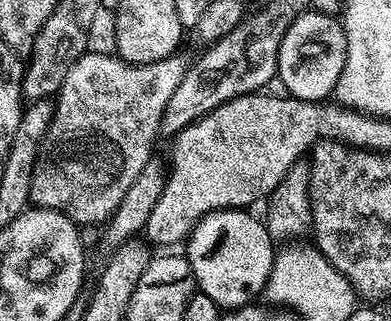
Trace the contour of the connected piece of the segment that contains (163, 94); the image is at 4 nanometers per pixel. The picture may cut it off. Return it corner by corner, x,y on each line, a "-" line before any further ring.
88,51
83,56
76,59
69,67
69,71
63,77
63,85
57,94
55,101
55,114
49,123
49,131
45,139
39,144
39,154
37,163
33,167
33,183
31,184
31,205
41,209
56,209
58,213
65,214
70,221
75,222
76,226
83,224
100,224
106,222
111,216
118,204
125,198
125,193
132,186
133,181
137,179
145,163
153,156
155,141
159,137
159,123
161,115
165,109
165,103
169,103
169,98
173,96
173,91
177,91
177,83
181,83
185,61
179,58
179,55
166,57
163,61
157,63
145,63
144,65
131,65
123,61
119,56
107,53
94,53

